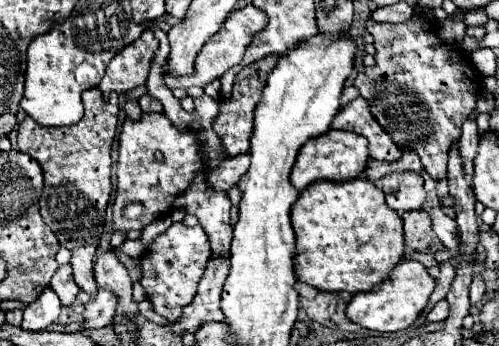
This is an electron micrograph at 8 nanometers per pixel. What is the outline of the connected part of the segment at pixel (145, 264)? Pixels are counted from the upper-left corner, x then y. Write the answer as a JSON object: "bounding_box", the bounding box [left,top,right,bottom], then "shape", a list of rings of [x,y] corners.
{"bounding_box":[141,223,211,321],"shape":[[[173,223],[165,233],[155,237],[141,255],[141,285],[145,287],[147,299],[153,305],[155,313],[167,317],[169,321],[177,321],[177,313],[181,313],[181,309],[193,301],[193,289],[197,289],[209,259],[211,247],[201,225],[185,227],[181,223]]]}

